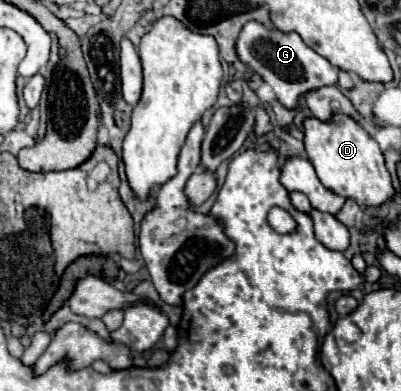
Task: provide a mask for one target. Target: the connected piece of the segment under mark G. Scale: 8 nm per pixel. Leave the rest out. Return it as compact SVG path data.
M248 21L238 39L236 39L236 53L242 63L248 65L248 69L258 75L264 83L268 83L276 99L286 107L286 109L296 109L300 105L300 99L308 91L316 91L326 85L336 85L338 83L338 71L314 49L310 49L300 35L296 33L284 33L274 27L264 27L258 21Z

